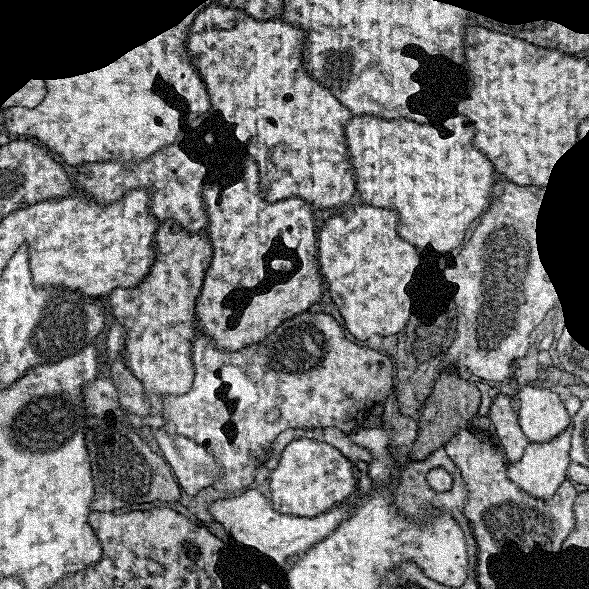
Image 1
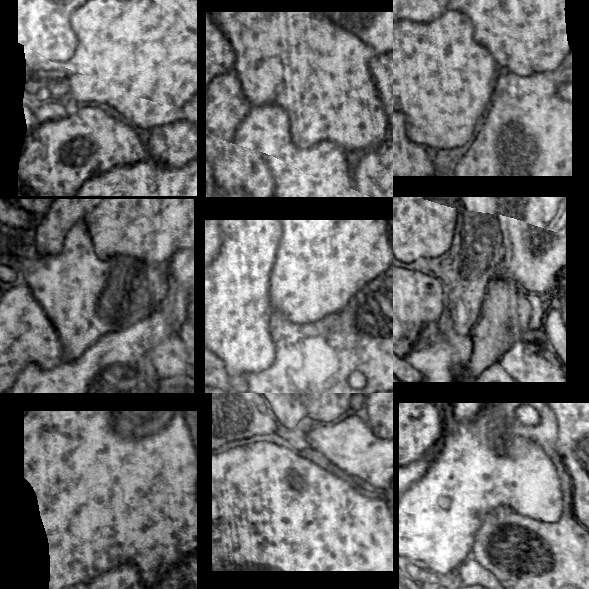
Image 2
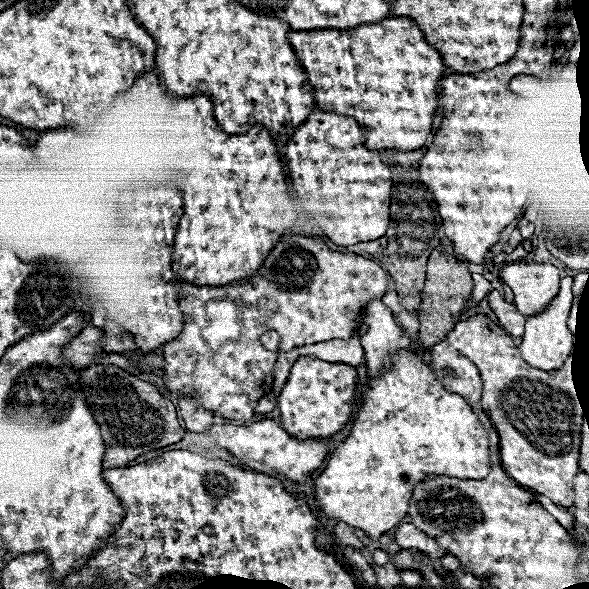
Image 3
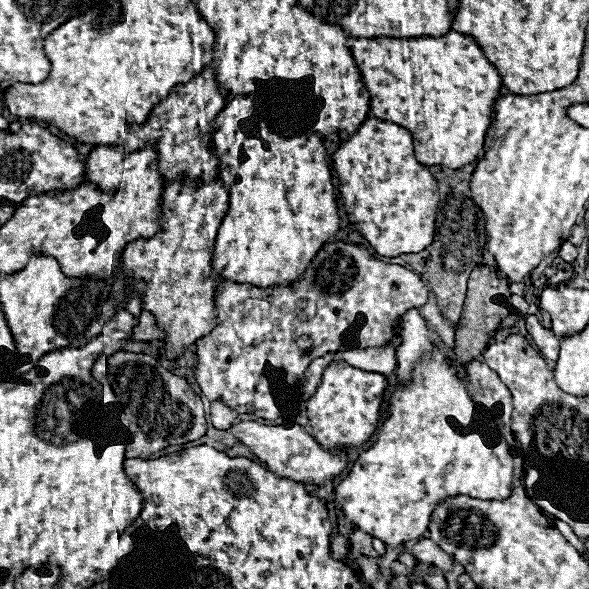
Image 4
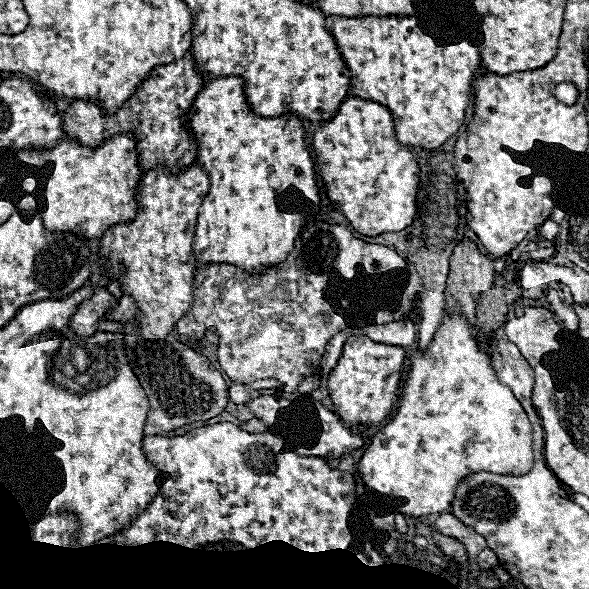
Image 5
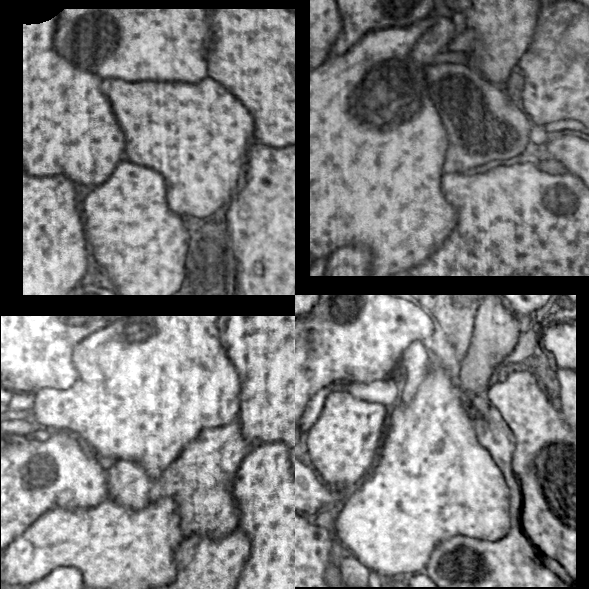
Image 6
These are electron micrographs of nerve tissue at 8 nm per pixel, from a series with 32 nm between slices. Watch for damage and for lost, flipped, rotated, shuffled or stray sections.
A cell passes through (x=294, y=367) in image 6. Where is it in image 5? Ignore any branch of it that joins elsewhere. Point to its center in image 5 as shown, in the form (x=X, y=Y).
(x=242, y=26)

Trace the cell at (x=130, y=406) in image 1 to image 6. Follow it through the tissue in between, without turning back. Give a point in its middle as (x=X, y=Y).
(x=463, y=42)

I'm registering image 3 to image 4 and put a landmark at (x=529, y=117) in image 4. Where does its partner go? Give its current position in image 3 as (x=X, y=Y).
(x=473, y=95)

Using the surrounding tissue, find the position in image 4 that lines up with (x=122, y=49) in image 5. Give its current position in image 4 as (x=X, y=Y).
(x=141, y=68)

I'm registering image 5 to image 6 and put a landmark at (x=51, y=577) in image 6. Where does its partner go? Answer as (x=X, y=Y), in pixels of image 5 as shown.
(x=10, y=222)

